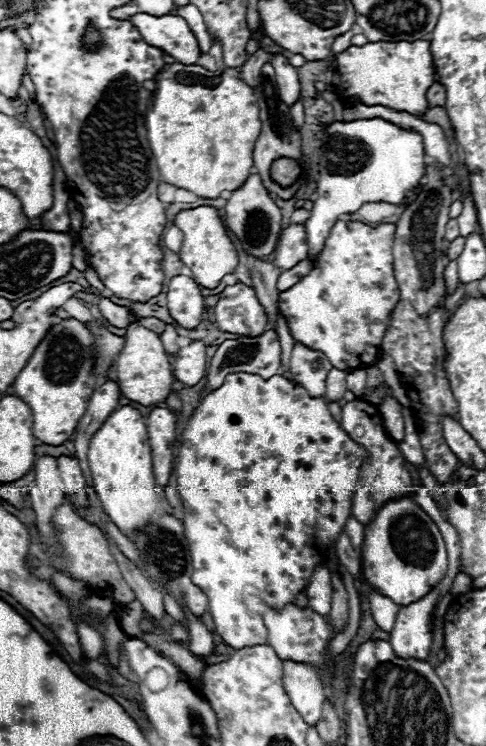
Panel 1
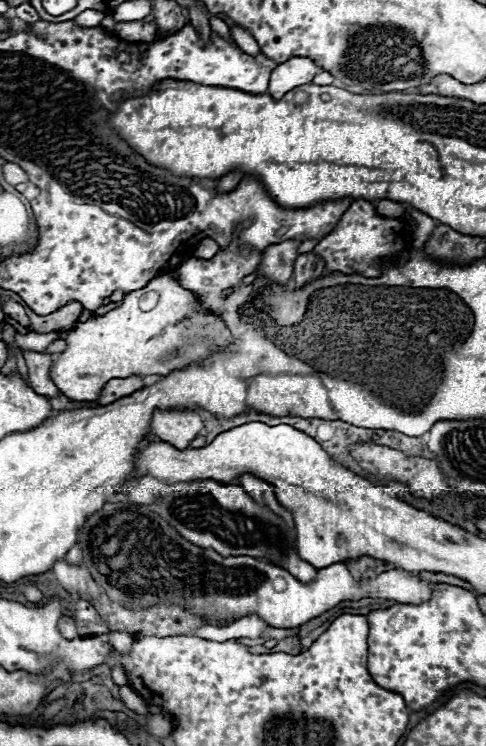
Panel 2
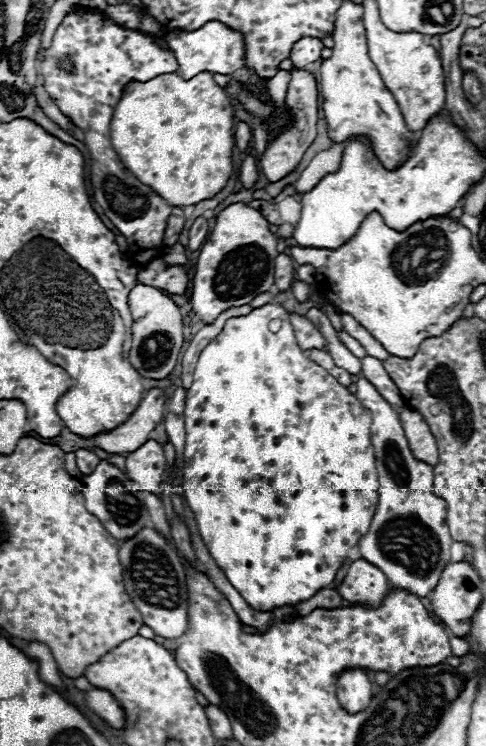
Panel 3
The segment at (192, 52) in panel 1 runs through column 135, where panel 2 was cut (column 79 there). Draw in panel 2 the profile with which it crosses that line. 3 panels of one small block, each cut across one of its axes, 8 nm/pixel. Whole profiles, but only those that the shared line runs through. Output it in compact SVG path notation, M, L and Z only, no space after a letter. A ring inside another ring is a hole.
M86 10L80 16L76 16L74 22L78 22L78 26L98 26L100 24L100 12Z

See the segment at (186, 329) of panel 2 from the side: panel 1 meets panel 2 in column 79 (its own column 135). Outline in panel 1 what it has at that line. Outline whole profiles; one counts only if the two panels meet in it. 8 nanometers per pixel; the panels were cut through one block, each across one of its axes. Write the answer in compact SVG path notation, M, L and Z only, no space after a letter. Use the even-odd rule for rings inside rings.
M138 322L130 324L126 330L126 346L122 348L118 360L116 360L116 374L118 374L118 386L122 394L134 402L140 402L144 406L150 406L154 402L164 402L164 398L172 390L174 374L168 360L168 354L160 342L160 336Z

